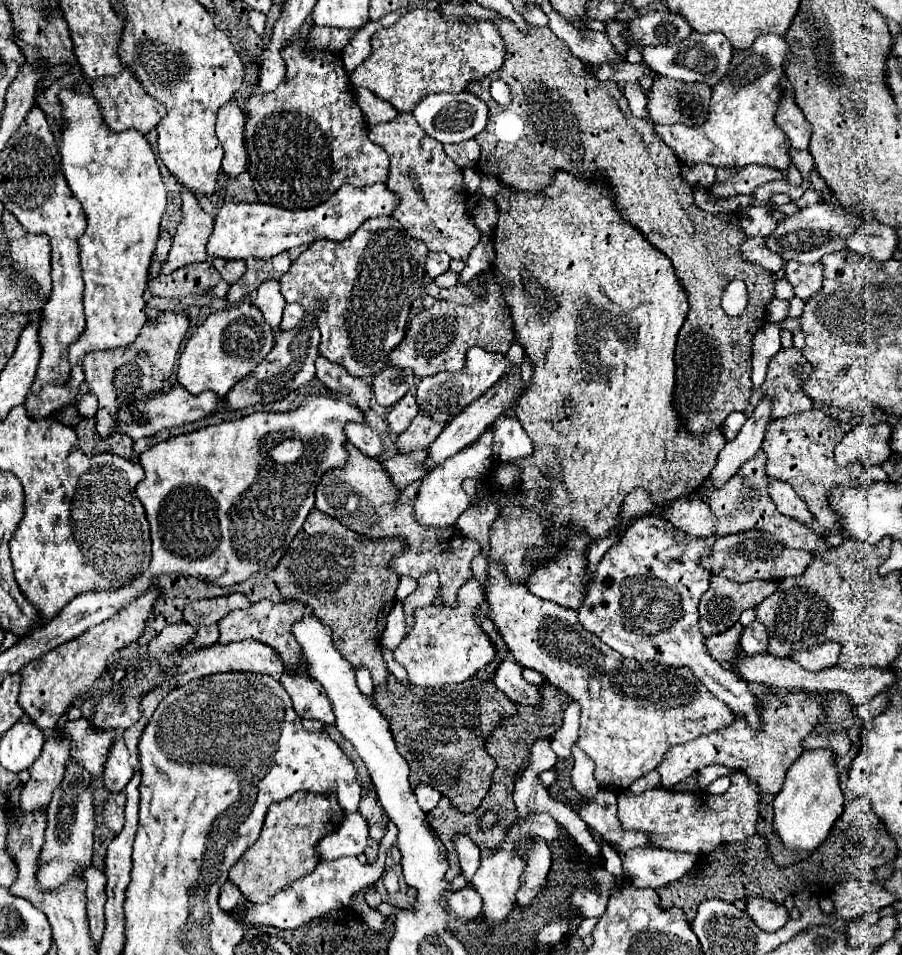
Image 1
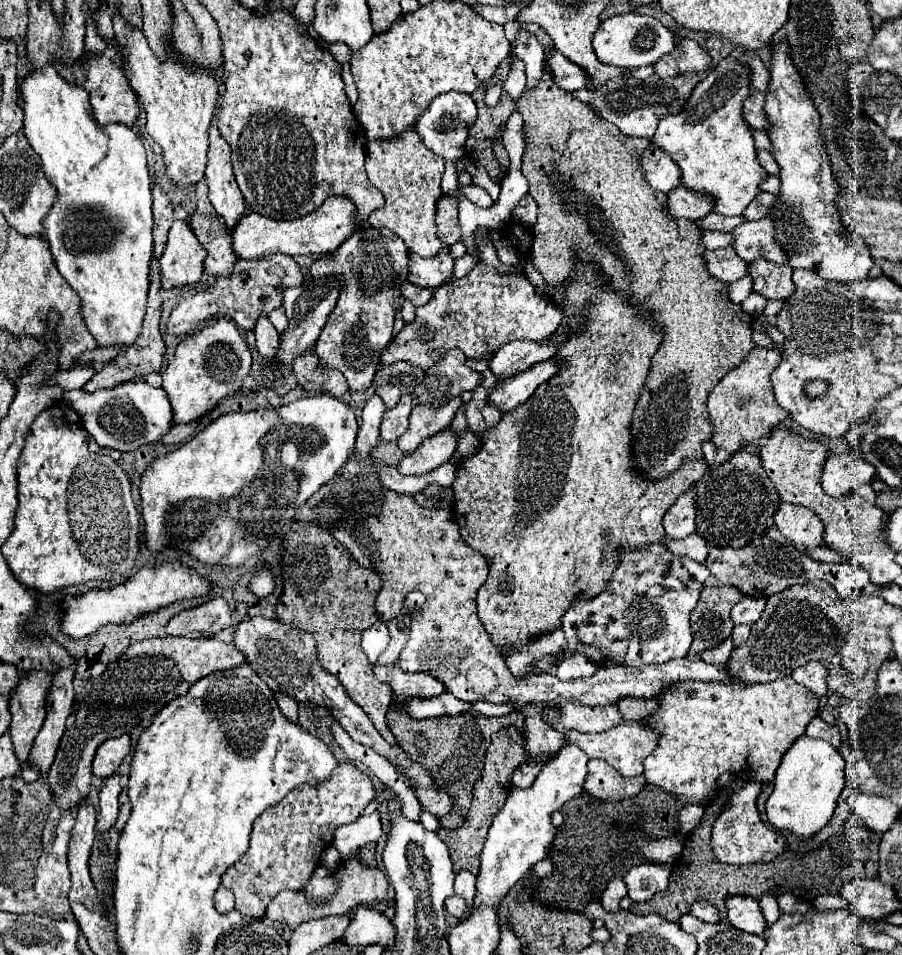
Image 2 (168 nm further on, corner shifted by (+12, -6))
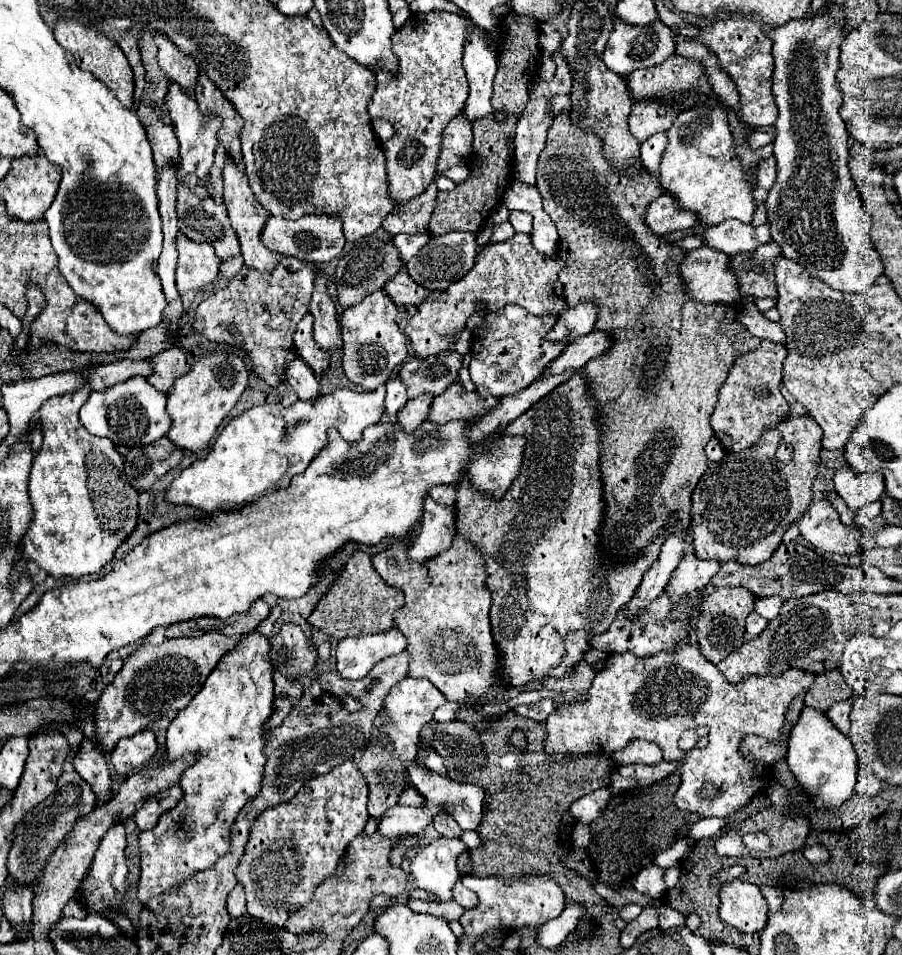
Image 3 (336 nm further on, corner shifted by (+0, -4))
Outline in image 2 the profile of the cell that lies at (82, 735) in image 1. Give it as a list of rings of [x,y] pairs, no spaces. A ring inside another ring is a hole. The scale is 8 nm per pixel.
[[[119,736],[113,740],[103,742],[95,754],[93,762],[93,774],[99,778],[109,778],[119,772],[119,764],[125,760],[125,756],[131,752],[131,736]]]

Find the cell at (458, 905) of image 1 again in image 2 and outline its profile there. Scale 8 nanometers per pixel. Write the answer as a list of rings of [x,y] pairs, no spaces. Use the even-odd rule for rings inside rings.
[[[453,894],[453,896],[449,896],[449,898],[445,900],[445,910],[447,910],[451,916],[461,918],[463,912],[465,912],[465,900],[463,900],[461,896]]]

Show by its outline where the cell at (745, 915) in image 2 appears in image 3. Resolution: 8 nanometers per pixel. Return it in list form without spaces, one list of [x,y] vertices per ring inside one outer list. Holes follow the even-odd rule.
[[[729,882],[721,888],[719,916],[741,932],[761,932],[769,920],[767,900],[751,882]]]

